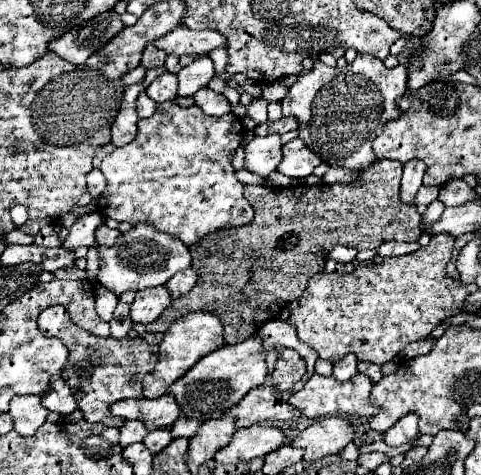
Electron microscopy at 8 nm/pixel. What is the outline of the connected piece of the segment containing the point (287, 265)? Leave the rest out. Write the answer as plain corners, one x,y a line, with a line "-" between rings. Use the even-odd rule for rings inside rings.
381,160
371,164
361,172
361,178
349,186
305,186
305,184
293,184
289,188
275,188
275,186
245,186
245,198
255,210
255,218
241,228
229,228
219,230
217,234
211,234
209,238
203,238
201,242
193,244
191,256
193,256
193,268
197,270
197,284
187,294
175,298
171,306
157,318
155,322
145,324
147,332
165,332
173,320
179,316
185,316
189,312
207,310
215,314
225,330
225,342
237,344
245,338
253,336
257,326
263,322
275,318
271,312
277,308
281,310
291,300
297,300
301,292
305,290
307,282
323,272
325,254
335,246
355,246
355,250
375,250
387,240
399,240
399,242
417,242
421,236
421,216
415,210
413,204
401,204
399,202
399,180
401,180
403,164
395,160

